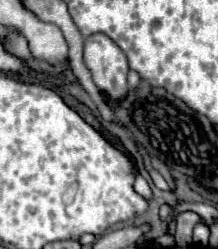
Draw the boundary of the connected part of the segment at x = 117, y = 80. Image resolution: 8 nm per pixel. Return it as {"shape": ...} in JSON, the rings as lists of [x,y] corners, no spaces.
{"shape":[[[92,34],[84,40],[84,64],[90,70],[94,84],[104,88],[112,100],[126,92],[126,74],[128,62],[124,52],[106,36],[106,34]]]}

